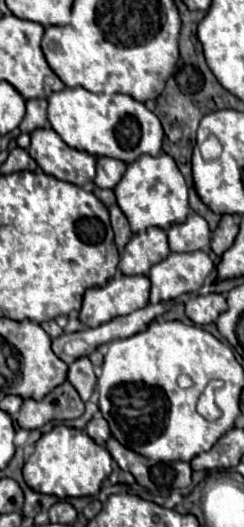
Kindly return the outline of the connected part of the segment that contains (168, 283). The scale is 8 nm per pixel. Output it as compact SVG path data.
M204 250L172 252L168 258L150 268L150 302L168 302L182 294L200 290L212 268L214 264Z

